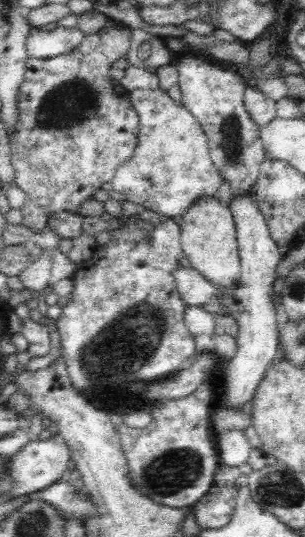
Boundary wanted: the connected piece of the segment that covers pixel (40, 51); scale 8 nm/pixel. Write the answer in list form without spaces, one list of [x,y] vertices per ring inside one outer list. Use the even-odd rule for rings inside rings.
[[[58,26],[55,29],[39,30],[32,27],[26,36],[25,46],[29,57],[48,59],[69,53],[80,46],[85,39],[78,27]]]

